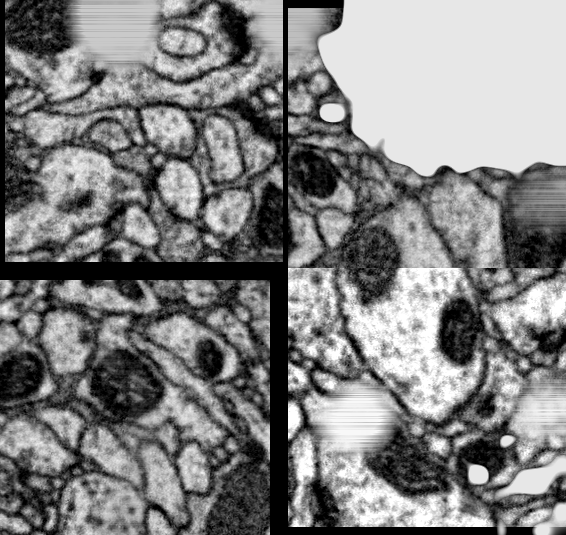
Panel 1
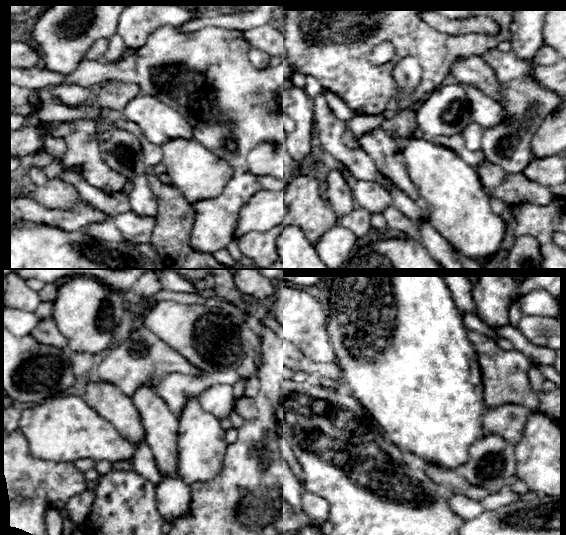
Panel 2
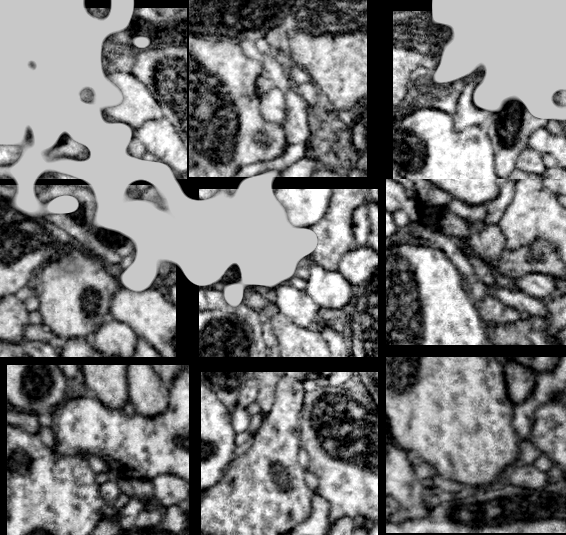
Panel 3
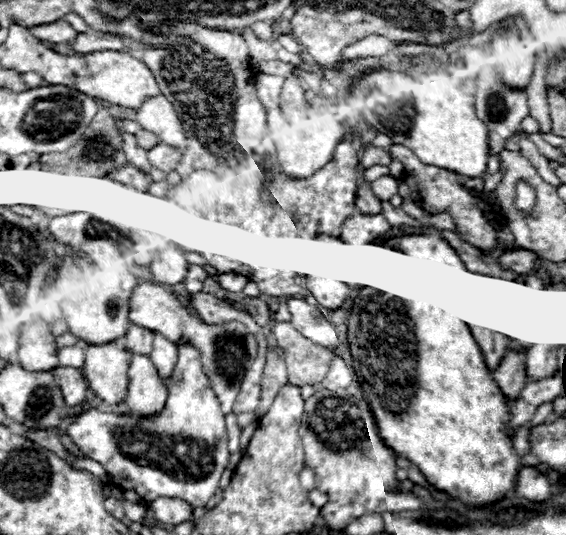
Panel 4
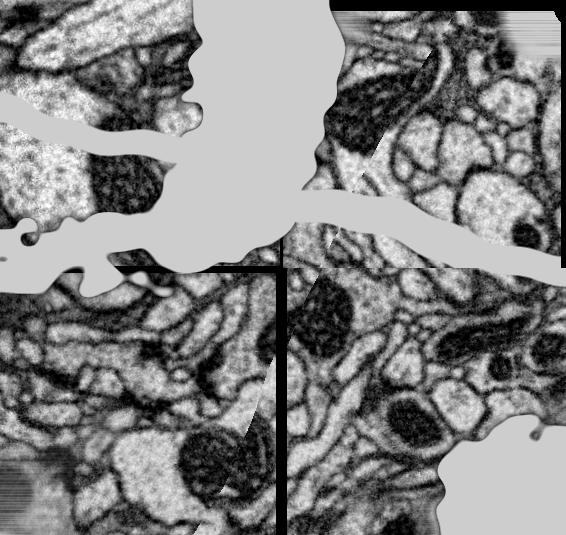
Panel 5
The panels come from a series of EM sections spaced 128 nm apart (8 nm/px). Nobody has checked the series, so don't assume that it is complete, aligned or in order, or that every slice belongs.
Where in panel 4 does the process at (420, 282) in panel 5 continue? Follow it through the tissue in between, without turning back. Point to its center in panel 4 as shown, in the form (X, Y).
(170, 267)

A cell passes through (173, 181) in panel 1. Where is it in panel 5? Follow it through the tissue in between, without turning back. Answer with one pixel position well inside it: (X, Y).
(462, 409)

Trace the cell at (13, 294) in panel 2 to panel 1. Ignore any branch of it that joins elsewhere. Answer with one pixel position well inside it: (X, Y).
(2, 285)

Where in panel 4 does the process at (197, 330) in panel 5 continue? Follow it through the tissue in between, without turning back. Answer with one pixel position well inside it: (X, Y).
(384, 188)

